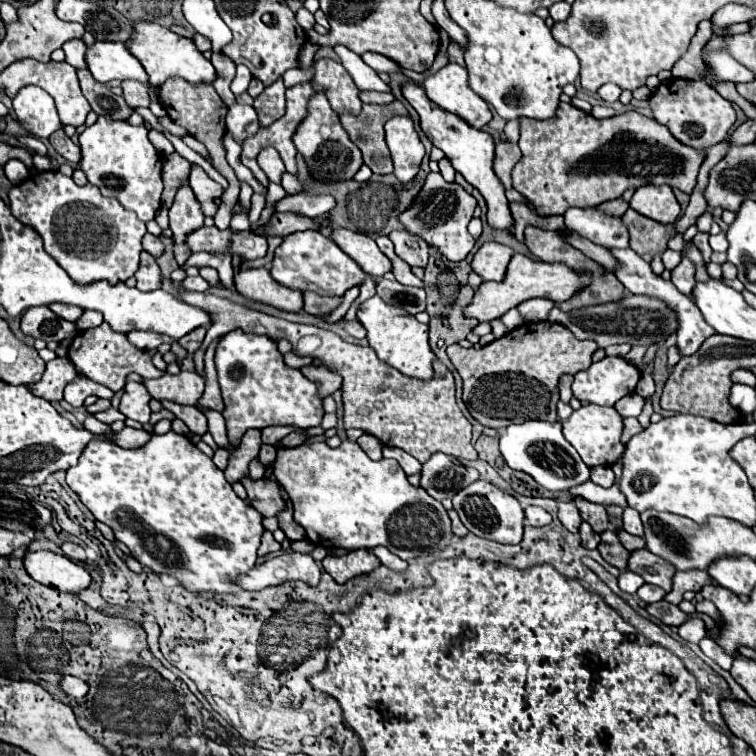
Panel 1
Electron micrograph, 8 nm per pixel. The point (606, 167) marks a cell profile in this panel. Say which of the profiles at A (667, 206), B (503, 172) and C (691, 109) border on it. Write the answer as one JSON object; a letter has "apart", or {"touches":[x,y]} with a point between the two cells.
{"A":{"touches":[655,185]},"B":{"touches":[514,163]},"C":{"touches":[676,137]}}

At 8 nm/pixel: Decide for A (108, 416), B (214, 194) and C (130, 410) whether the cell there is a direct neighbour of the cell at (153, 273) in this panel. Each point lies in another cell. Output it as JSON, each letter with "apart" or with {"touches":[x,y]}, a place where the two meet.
{"A":"apart","B":"apart","C":"apart"}

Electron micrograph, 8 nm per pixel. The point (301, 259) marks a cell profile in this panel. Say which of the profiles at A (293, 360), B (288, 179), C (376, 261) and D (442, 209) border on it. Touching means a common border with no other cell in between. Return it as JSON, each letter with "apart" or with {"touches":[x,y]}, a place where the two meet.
{"A":"apart","B":"apart","C":{"touches":[347,255]},"D":"apart"}

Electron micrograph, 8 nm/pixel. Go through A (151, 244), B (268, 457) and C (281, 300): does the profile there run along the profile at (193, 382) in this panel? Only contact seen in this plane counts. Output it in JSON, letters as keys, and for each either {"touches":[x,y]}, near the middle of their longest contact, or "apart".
{"A":"apart","B":"apart","C":"apart"}

